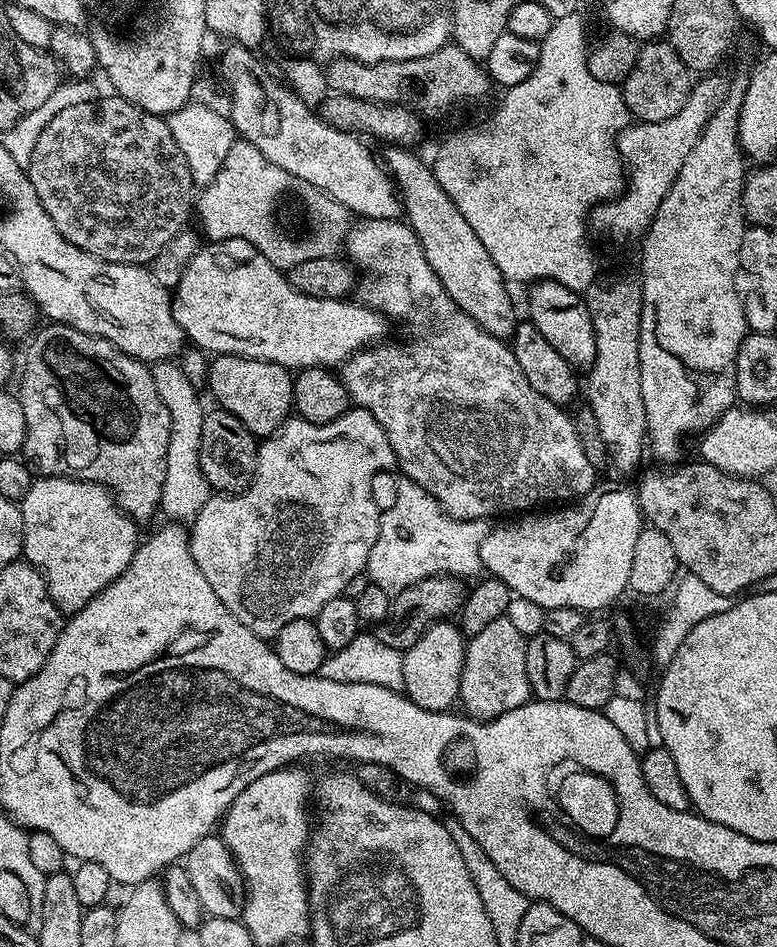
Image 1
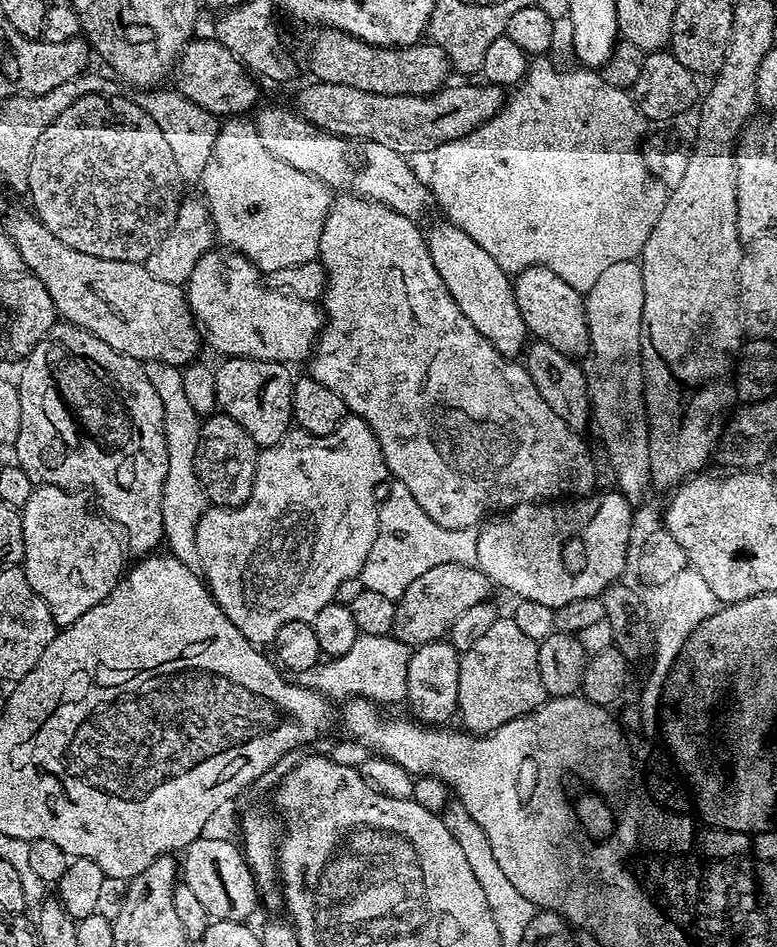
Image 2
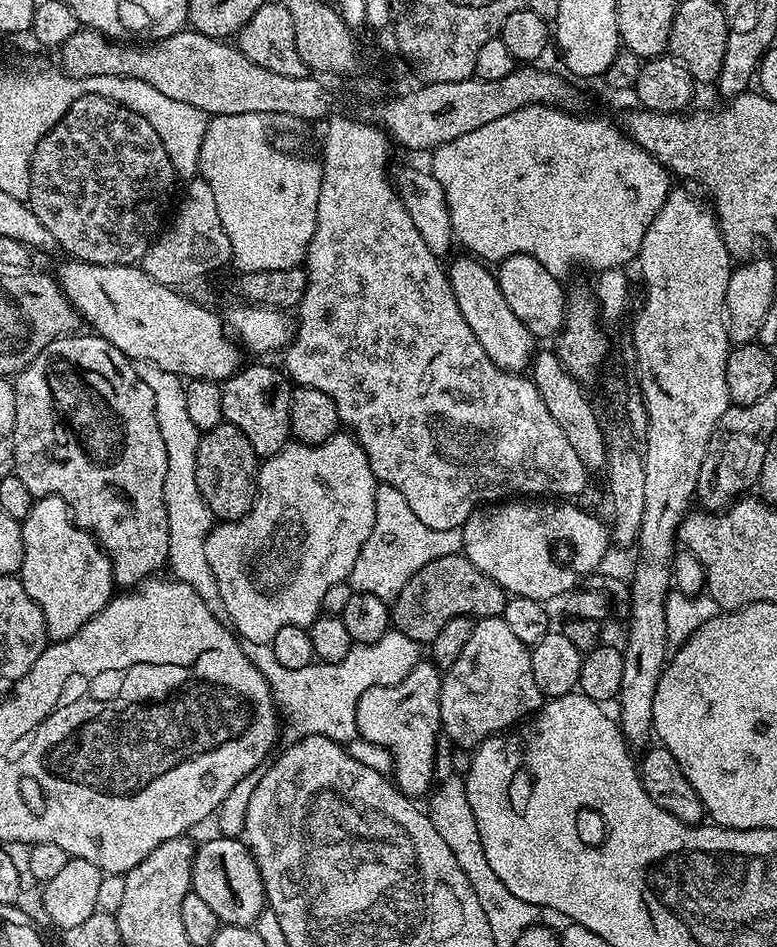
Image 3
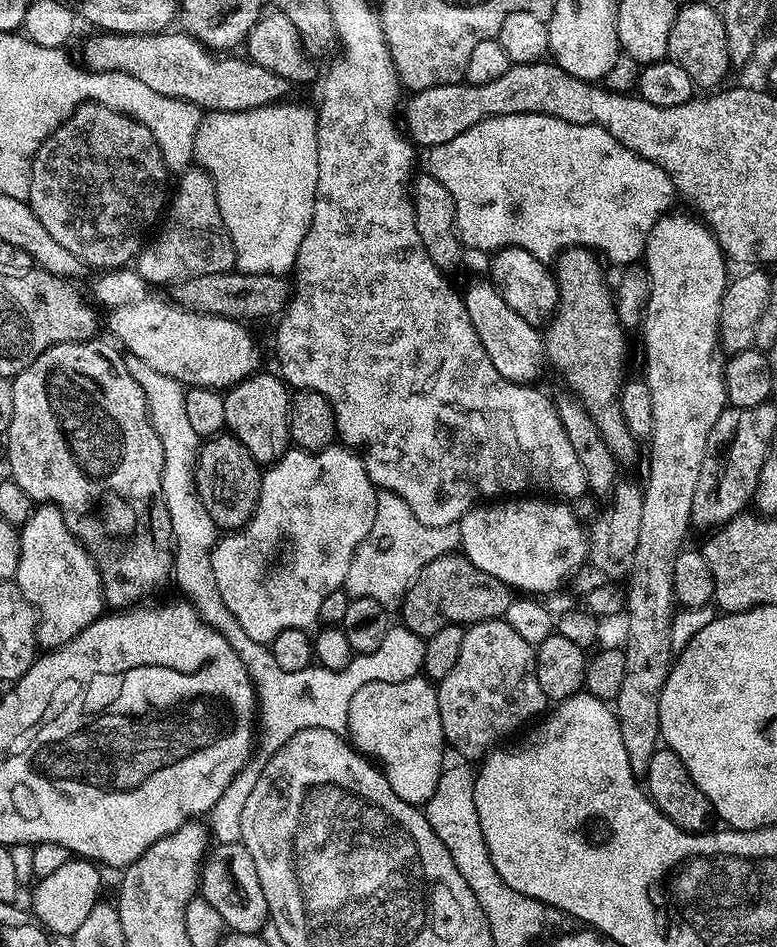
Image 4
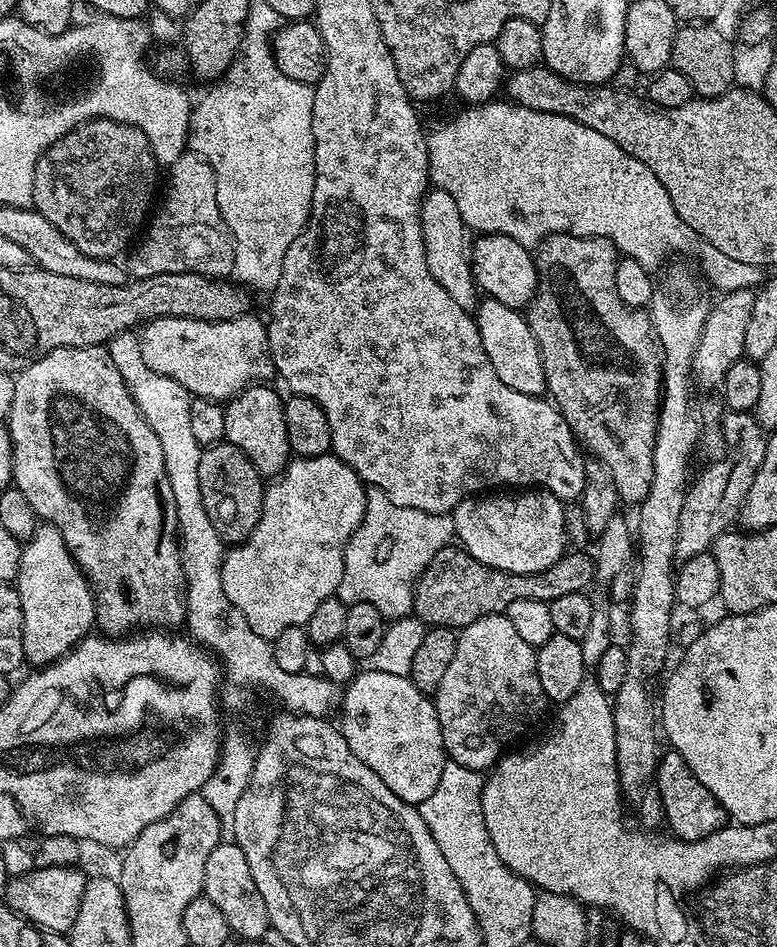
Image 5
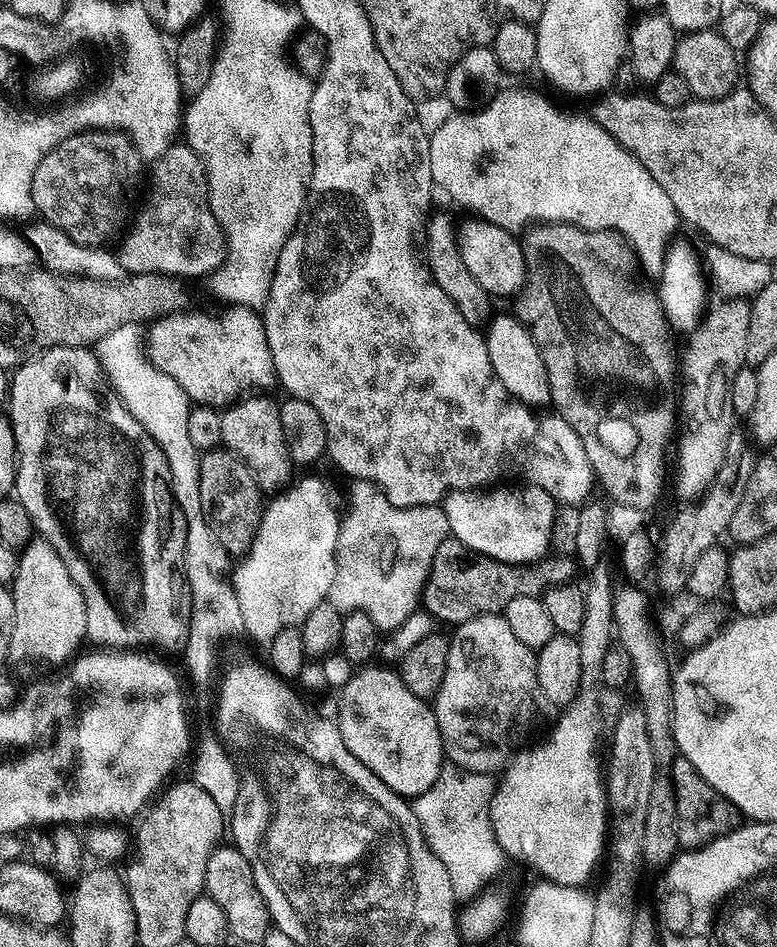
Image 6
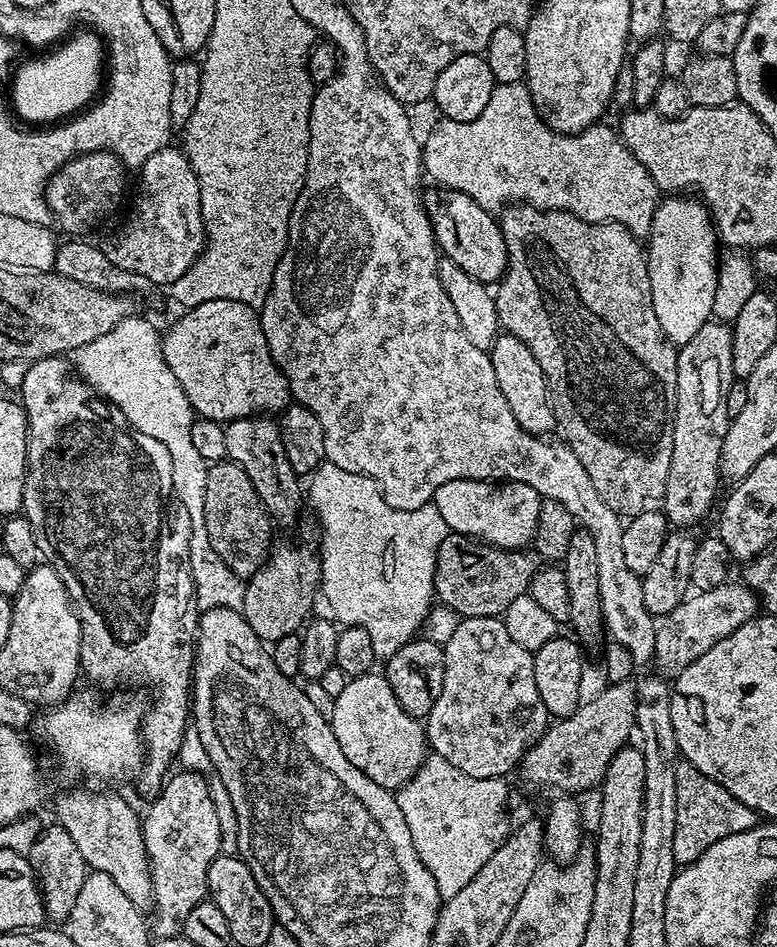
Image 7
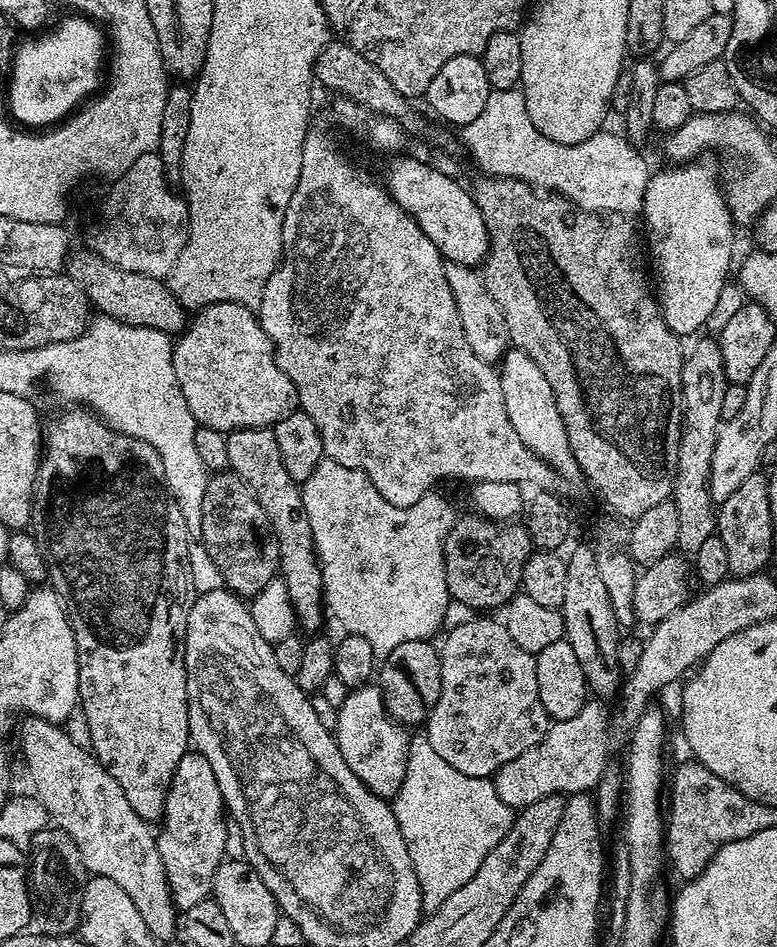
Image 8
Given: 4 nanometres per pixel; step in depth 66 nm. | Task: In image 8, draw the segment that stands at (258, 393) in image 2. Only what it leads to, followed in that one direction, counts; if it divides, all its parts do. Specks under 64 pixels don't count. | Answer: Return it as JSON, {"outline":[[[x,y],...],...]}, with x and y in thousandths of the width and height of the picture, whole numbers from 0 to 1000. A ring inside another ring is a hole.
{"outline":[[[305,452],[292,457],[291,476],[296,478],[293,494],[322,513],[332,534],[342,539],[342,547],[350,556],[360,582],[359,607],[373,627],[381,658],[396,669],[411,668],[420,652],[417,611],[412,593],[407,589],[404,564],[399,560],[399,547],[394,547],[394,534],[389,534],[387,512],[363,492],[363,478],[358,476],[358,463],[350,452]]]}

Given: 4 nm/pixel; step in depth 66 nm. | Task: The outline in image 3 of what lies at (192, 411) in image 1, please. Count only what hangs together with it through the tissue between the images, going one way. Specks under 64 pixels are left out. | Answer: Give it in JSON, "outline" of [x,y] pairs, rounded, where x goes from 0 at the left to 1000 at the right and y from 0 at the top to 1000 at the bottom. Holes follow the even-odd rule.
{"outline":[[[176,380],[174,386],[178,399],[183,399],[183,403],[188,403],[188,408],[193,408],[193,413],[198,416],[203,450],[208,454],[208,467],[214,467],[211,529],[219,560],[215,599],[221,600],[220,607],[225,611],[239,615],[239,619],[252,624],[255,631],[265,636],[277,650],[287,652],[288,637],[281,623],[281,610],[275,610],[275,602],[270,602],[270,593],[265,589],[265,568],[275,556],[275,546],[255,517],[252,504],[255,467],[260,458],[250,450],[250,445],[239,433],[238,402],[219,395],[219,391],[208,391],[208,386],[198,386],[190,380]]]}

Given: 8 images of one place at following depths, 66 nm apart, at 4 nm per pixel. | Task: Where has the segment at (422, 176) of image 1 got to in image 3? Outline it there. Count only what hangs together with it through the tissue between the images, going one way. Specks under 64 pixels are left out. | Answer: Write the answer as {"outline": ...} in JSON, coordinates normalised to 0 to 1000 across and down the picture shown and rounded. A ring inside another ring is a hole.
{"outline":[[[592,268],[587,276],[575,280],[577,297],[584,306],[584,315],[589,319],[589,327],[595,327],[595,336],[600,336],[600,344],[610,348],[615,361],[620,361],[620,370],[631,374],[631,378],[644,389],[665,395],[673,394],[683,385],[687,375],[687,356],[667,332],[656,327],[651,315],[644,305],[640,288],[633,287],[627,278],[619,277],[606,268]]]}

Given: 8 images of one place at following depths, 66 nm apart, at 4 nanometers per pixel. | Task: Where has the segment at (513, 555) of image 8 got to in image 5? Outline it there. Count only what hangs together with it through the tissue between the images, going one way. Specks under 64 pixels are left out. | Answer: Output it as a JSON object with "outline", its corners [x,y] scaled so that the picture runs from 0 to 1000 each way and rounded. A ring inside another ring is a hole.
{"outline":[[[578,577],[564,581],[564,585],[553,589],[548,602],[535,614],[530,640],[533,648],[546,656],[547,660],[591,665],[622,650],[653,647],[656,636],[667,636],[667,631],[708,635],[723,627],[761,622],[766,604],[763,588],[752,583],[732,582],[701,604],[690,604],[686,608],[668,608],[615,593],[615,589],[606,587],[595,577]]]}

